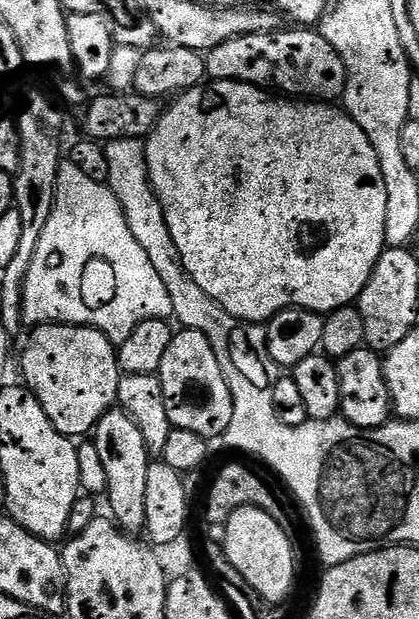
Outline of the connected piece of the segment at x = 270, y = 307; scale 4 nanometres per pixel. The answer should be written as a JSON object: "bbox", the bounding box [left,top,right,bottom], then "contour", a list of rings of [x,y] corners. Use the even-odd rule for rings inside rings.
{"bbox":[145,81,388,324],"contour":[[[210,81],[205,85],[196,86],[190,91],[181,92],[171,103],[174,104],[167,111],[165,108],[161,112],[158,124],[145,140],[146,160],[148,161],[150,184],[154,186],[156,197],[164,209],[164,221],[168,221],[168,233],[172,233],[172,241],[180,253],[180,261],[184,265],[184,269],[188,269],[192,281],[196,281],[196,285],[200,285],[200,289],[204,289],[204,293],[208,293],[208,297],[212,297],[212,301],[216,301],[224,310],[232,313],[232,317],[243,319],[245,323],[265,324],[276,313],[286,311],[289,307],[329,313],[341,307],[349,307],[357,301],[362,296],[362,290],[368,285],[368,281],[376,269],[376,261],[380,261],[383,251],[387,250],[386,238],[384,237],[384,216],[388,214],[388,189],[384,189],[384,173],[380,173],[380,161],[376,157],[376,149],[372,149],[364,129],[360,129],[360,125],[356,125],[356,121],[351,119],[345,110],[338,108],[337,111],[337,106],[327,105],[321,101],[291,101],[289,98],[279,97],[261,87],[253,87],[250,83],[215,83]]]}

